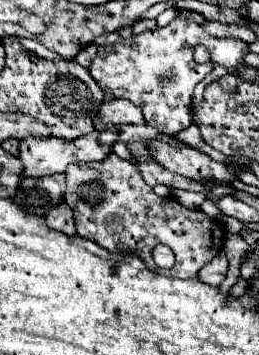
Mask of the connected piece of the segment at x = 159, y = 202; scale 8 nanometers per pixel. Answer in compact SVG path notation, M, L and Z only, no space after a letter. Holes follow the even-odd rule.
M111 152L111 156L107 156L107 160L95 162L95 164L71 164L69 170L65 172L67 176L67 196L65 202L67 206L73 210L75 214L75 228L77 234L81 238L87 238L95 244L99 244L101 248L109 250L109 252L119 252L119 254L137 254L145 266L149 270L155 270L161 276L169 276L169 278L195 278L197 272L211 262L223 248L223 236L225 230L221 228L221 224L213 218L209 218L205 212L201 210L189 210L185 206L181 206L173 196L157 196L153 192L151 186L145 184L145 180L141 178L139 170L135 168L135 164L131 164L129 160L119 158L117 154ZM157 244L165 244L173 250L175 254L175 266L171 270L161 270L155 266L153 258L151 258L151 250Z

